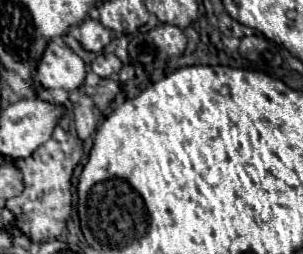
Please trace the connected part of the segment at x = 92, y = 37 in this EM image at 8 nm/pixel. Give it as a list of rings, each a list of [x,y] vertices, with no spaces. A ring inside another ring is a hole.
[[[86,19],[82,25],[80,25],[80,45],[86,49],[86,51],[92,51],[92,53],[100,53],[112,39],[110,31],[106,27],[102,27],[96,19]]]

